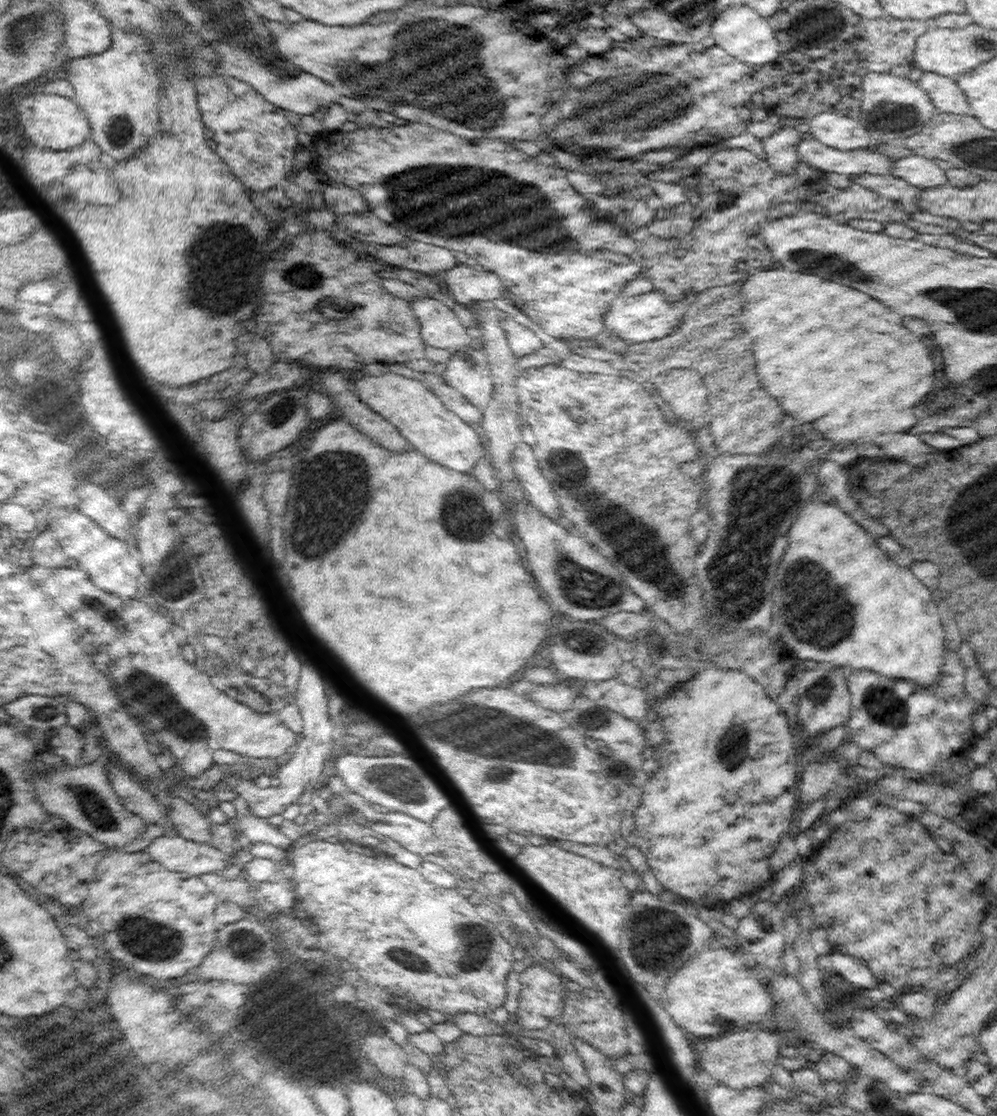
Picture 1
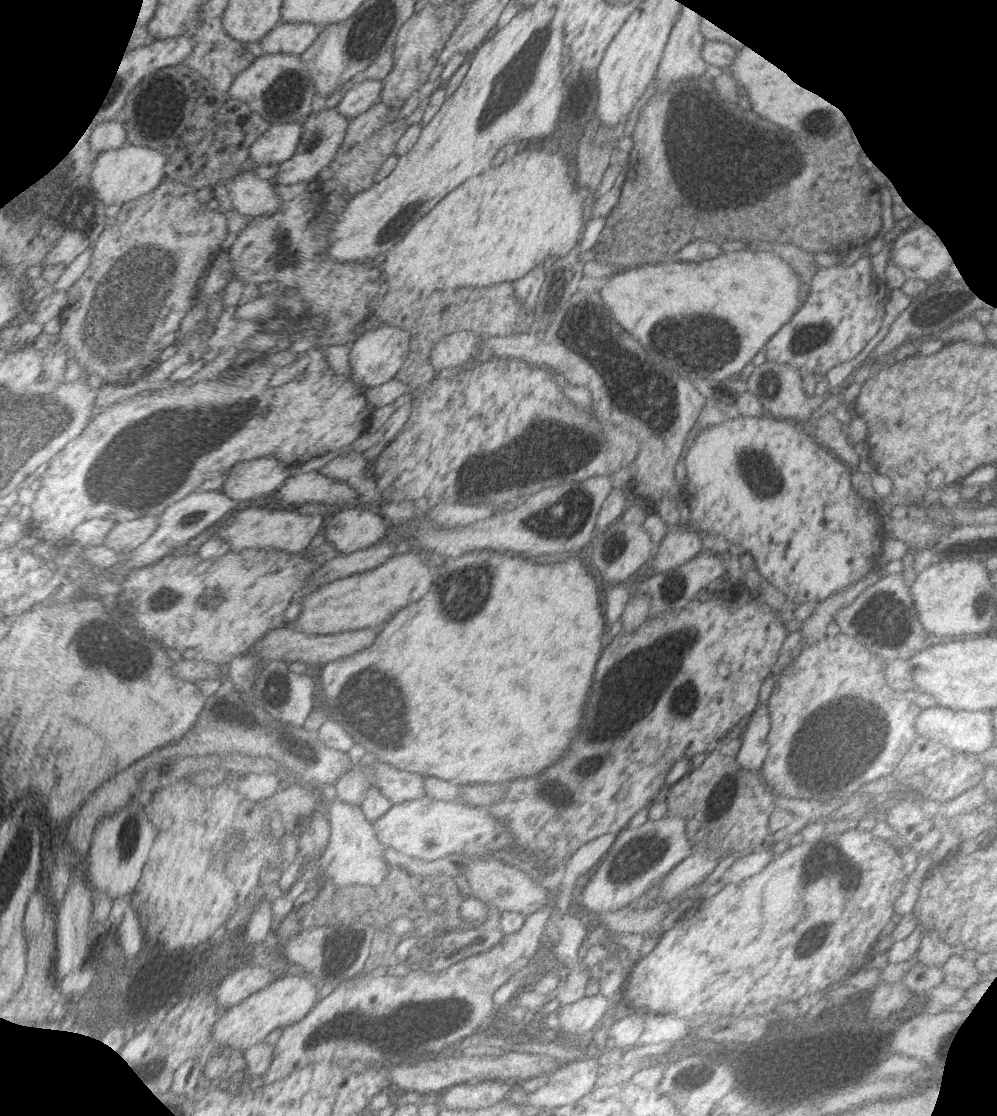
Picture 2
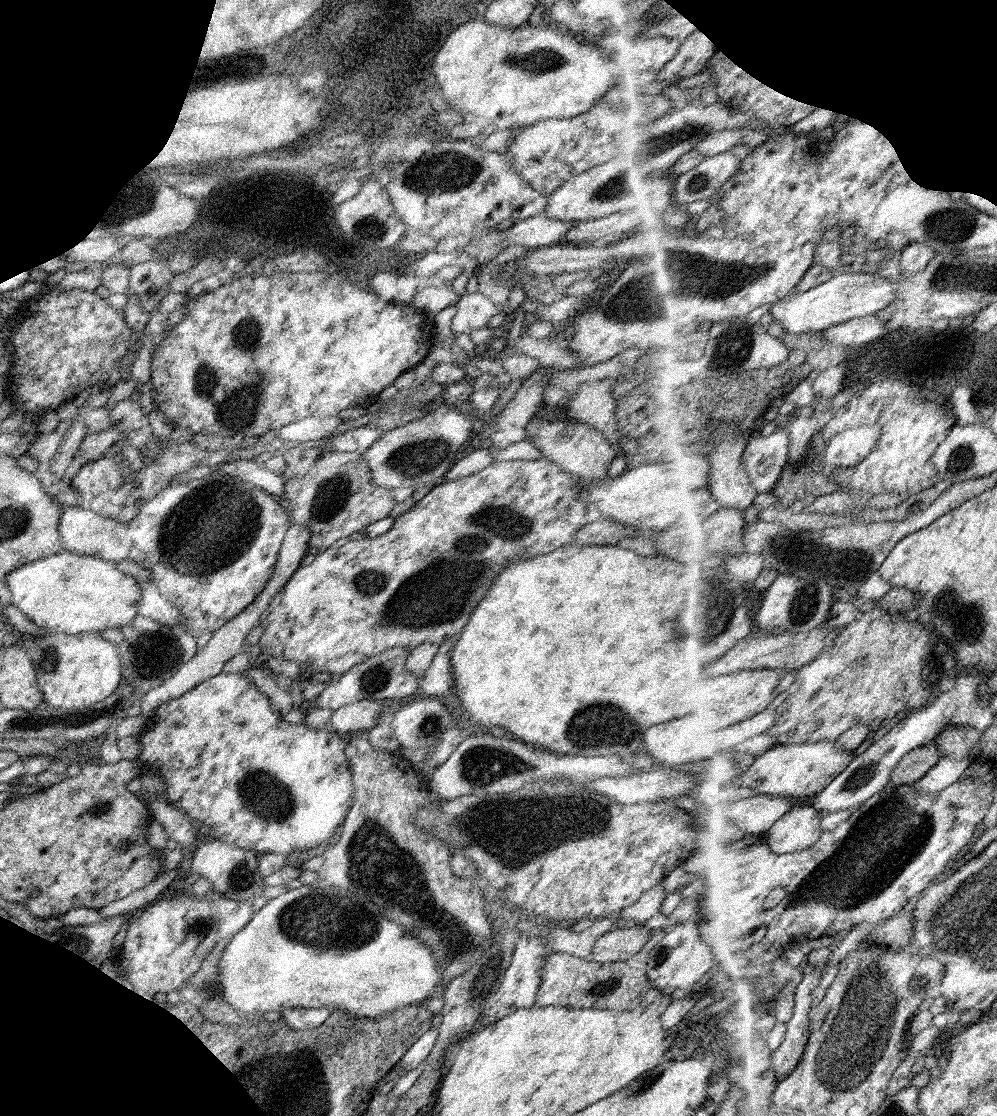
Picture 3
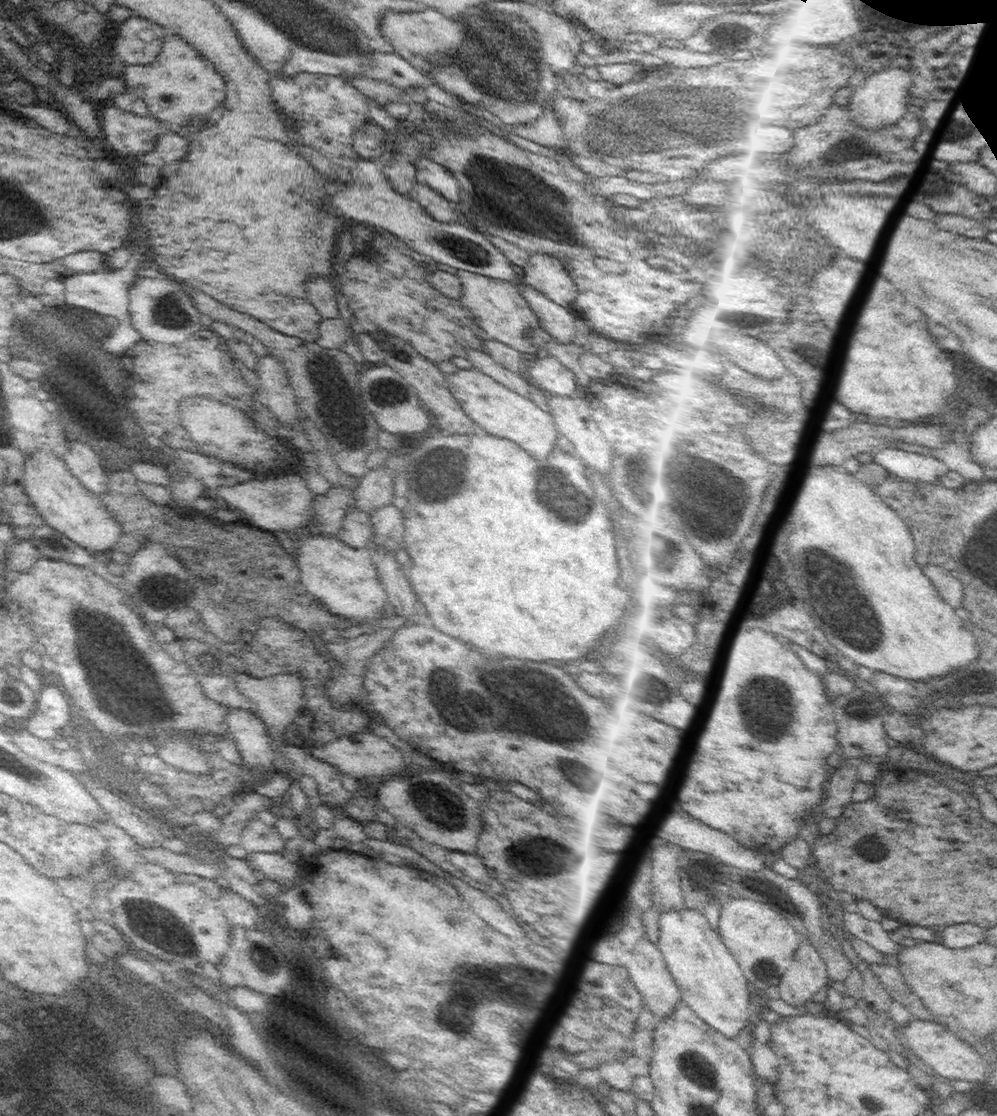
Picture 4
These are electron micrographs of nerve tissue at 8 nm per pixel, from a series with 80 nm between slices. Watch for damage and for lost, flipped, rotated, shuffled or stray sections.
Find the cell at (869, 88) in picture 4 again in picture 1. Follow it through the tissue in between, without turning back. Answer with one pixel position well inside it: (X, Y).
(780, 152)

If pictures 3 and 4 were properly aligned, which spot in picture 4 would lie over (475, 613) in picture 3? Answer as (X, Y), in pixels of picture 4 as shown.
(536, 663)

